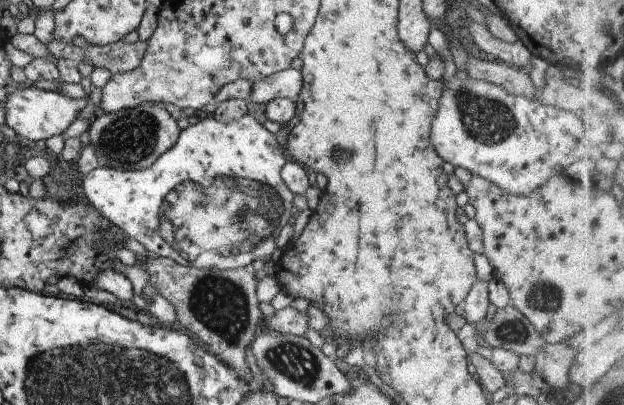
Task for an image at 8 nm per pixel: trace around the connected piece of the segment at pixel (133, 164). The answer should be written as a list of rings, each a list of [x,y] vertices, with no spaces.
[[[141,103],[135,108],[116,113],[97,112],[87,130],[98,165],[128,171],[146,169],[161,153],[172,147],[179,136],[176,121],[158,103]]]

